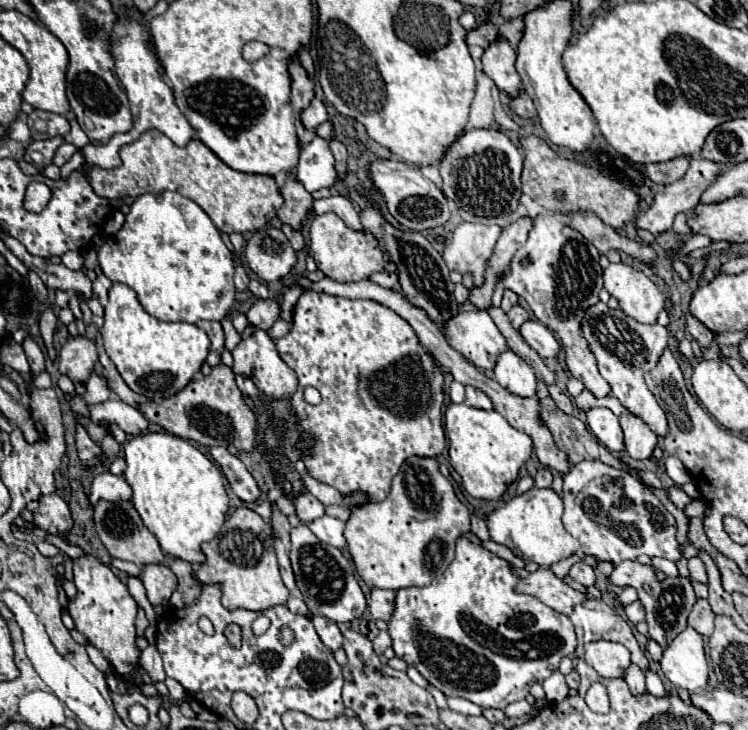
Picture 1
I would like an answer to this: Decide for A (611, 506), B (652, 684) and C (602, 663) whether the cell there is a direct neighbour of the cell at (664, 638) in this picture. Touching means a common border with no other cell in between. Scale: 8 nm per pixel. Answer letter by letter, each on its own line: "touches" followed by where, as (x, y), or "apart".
A: touches (624, 560)
B: apart
C: apart

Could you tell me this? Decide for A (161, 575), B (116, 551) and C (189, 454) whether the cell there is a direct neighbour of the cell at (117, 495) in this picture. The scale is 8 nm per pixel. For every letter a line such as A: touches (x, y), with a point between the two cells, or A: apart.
A: apart
B: touches (111, 501)
C: touches (129, 486)

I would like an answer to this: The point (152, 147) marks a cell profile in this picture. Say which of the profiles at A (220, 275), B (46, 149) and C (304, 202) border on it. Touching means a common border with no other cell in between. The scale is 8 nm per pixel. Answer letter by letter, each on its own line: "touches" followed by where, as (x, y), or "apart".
A: touches (187, 198)
B: apart
C: touches (281, 205)

